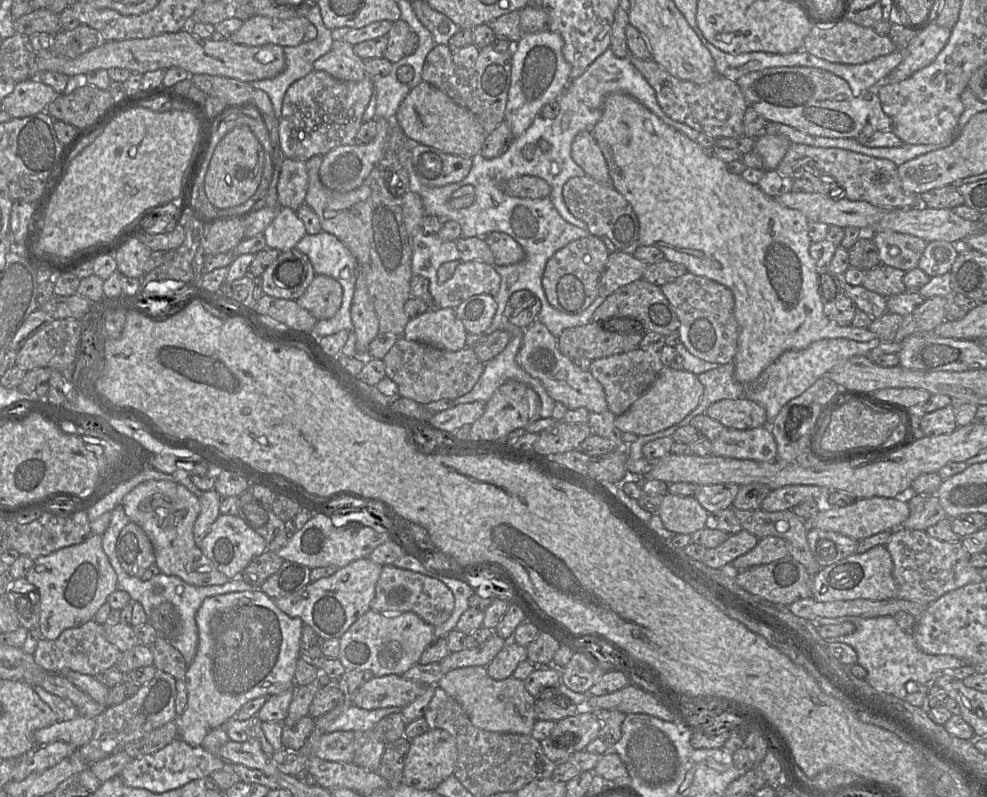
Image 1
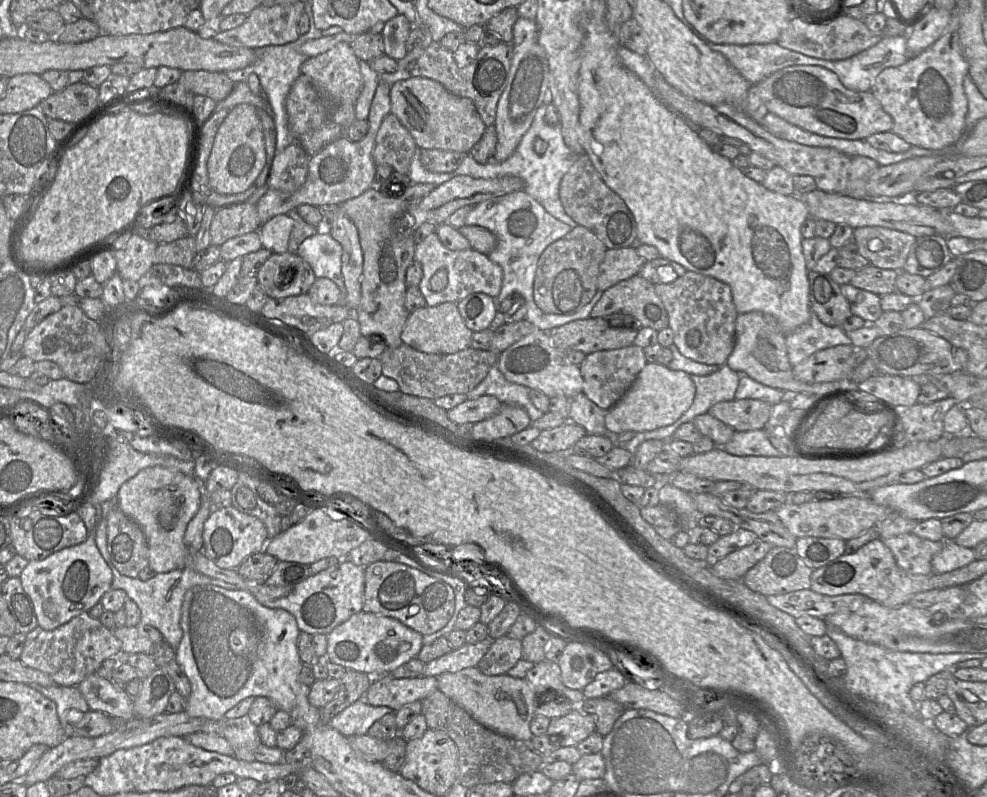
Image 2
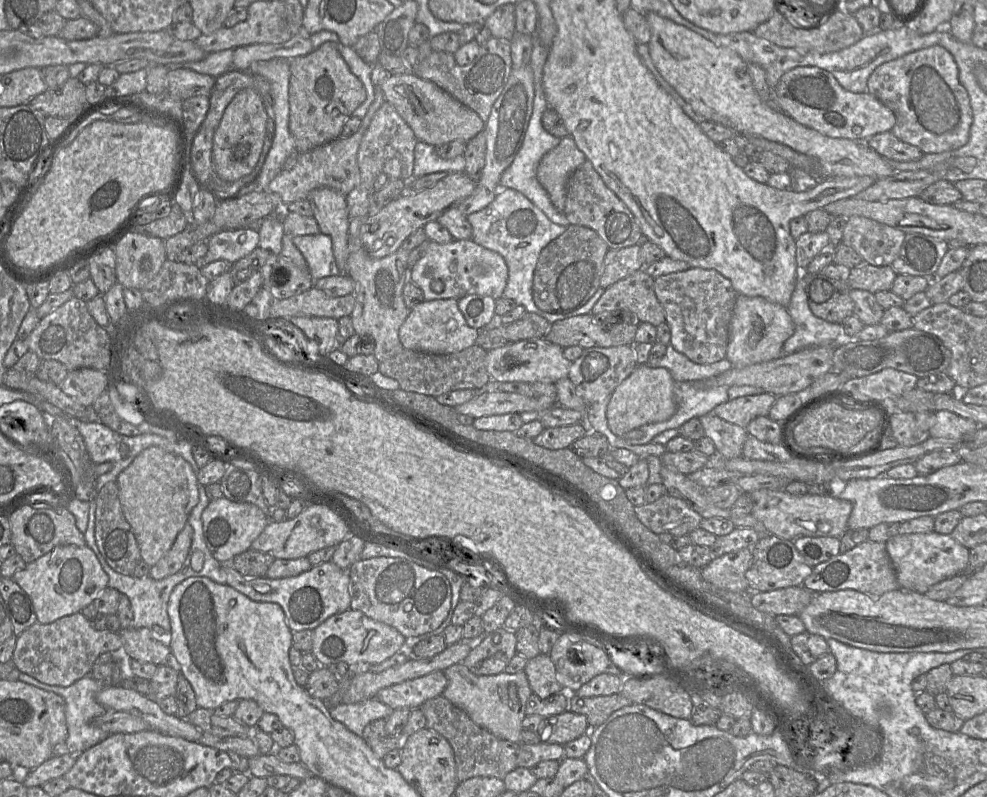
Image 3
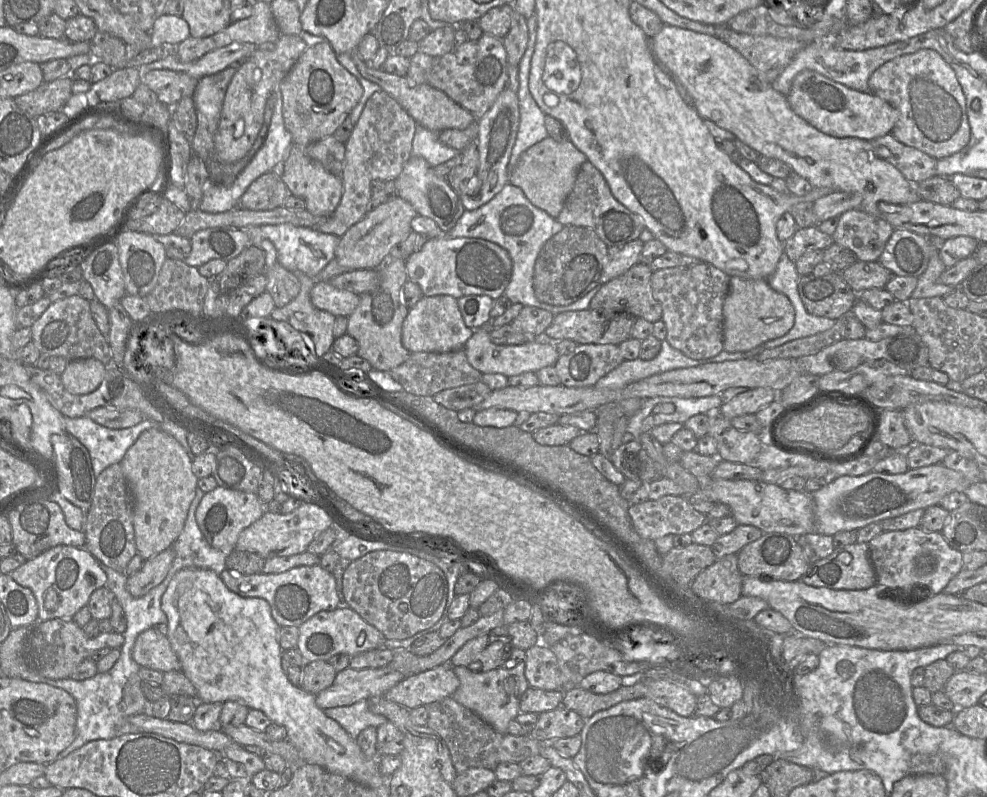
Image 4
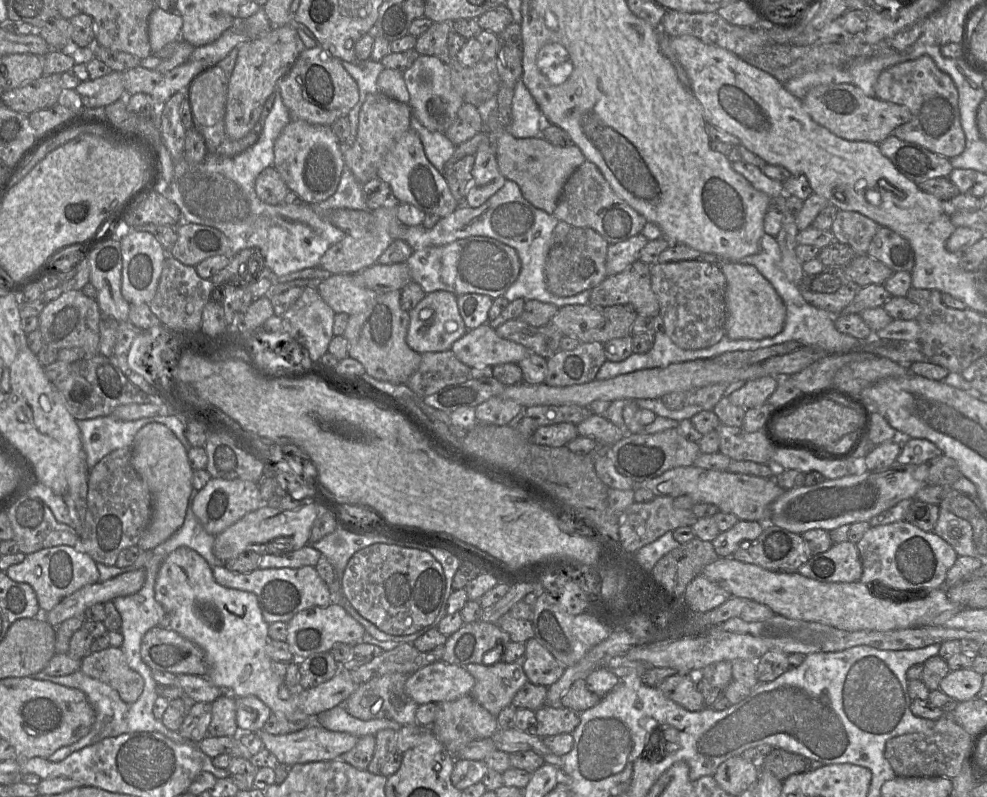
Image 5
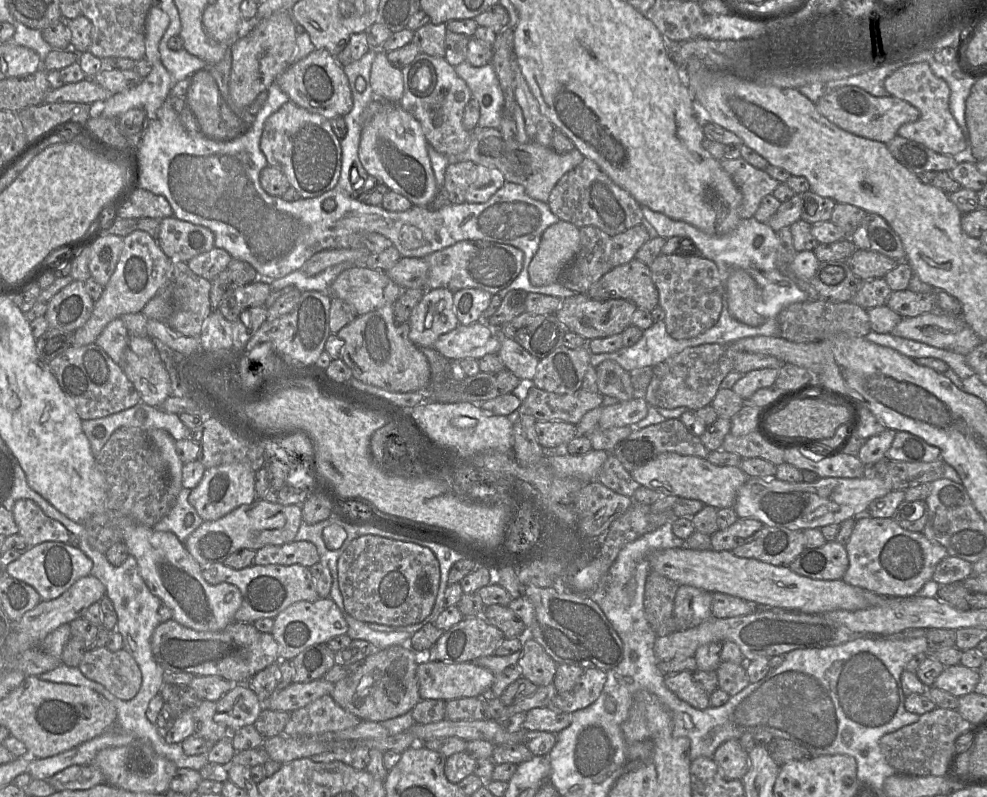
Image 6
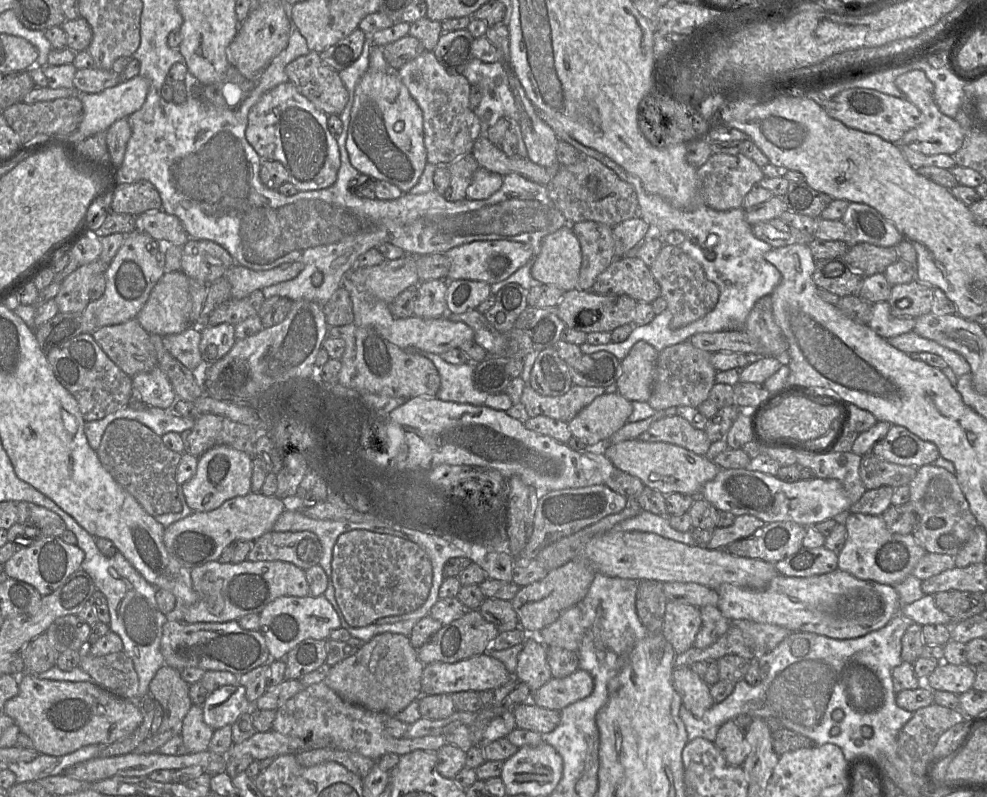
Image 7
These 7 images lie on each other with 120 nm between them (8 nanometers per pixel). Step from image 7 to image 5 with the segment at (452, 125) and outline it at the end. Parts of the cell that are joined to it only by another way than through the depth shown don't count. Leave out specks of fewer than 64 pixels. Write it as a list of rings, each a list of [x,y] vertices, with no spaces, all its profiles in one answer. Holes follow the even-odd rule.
[[[419,55],[413,64],[403,72],[403,78],[410,95],[408,104],[412,116],[428,130],[444,133],[464,104],[462,97],[452,86],[446,63],[435,56]]]

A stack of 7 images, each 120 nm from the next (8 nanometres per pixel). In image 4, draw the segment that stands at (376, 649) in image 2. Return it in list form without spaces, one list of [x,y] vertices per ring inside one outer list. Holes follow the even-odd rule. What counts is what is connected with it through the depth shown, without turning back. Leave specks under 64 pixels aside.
[[[337,608],[320,611],[299,626],[297,648],[308,661],[328,661],[336,654],[355,656],[361,652],[385,647],[386,637],[373,625],[366,622],[356,611]]]

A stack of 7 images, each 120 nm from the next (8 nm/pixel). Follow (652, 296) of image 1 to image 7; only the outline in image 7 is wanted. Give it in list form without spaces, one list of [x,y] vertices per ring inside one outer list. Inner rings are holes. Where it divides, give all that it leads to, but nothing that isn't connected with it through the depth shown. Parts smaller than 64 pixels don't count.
[[[638,257],[615,258],[598,275],[591,290],[602,295],[627,295],[650,304],[660,296],[659,284],[650,267]]]

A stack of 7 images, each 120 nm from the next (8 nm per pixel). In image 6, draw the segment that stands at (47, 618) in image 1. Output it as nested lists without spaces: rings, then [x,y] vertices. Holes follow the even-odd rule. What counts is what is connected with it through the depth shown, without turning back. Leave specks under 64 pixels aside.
[[[46,541],[31,546],[20,557],[9,563],[6,573],[32,586],[42,600],[52,600],[64,593],[78,579],[90,575],[92,560],[79,548],[68,543]]]

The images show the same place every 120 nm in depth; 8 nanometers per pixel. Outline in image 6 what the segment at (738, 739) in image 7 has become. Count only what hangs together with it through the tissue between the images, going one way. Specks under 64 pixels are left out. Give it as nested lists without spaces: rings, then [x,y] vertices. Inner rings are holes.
[[[738,739],[722,743],[716,749],[713,759],[722,776],[729,780],[742,780],[749,768],[748,752],[741,747]]]

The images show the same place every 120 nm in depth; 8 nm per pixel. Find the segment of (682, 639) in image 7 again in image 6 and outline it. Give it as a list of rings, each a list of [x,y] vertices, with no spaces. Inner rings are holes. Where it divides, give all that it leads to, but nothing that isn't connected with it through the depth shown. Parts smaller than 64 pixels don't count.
[[[679,585],[674,598],[673,616],[676,621],[697,626],[712,617],[712,593],[693,586]]]

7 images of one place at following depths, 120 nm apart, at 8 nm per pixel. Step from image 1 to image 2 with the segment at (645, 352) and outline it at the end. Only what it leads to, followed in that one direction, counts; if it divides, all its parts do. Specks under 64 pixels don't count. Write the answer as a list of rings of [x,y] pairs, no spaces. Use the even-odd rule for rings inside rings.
[[[635,344],[590,353],[579,365],[583,378],[582,393],[599,408],[607,411],[625,395],[647,363],[644,348]]]

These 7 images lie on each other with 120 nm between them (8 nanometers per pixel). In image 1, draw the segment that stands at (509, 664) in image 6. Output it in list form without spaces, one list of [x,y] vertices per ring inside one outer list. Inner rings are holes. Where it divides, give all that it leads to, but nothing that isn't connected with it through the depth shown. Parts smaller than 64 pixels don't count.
[[[485,666],[453,669],[435,687],[443,689],[455,699],[477,728],[499,733],[531,735],[537,721],[535,697],[527,691],[524,682],[512,676],[495,680],[489,676]]]

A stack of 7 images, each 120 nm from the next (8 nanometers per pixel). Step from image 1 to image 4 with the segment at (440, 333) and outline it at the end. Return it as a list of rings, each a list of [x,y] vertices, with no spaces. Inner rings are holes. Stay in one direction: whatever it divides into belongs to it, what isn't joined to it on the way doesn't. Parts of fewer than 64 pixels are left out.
[[[450,295],[423,296],[409,309],[402,325],[402,344],[410,353],[448,353],[464,349],[474,330],[467,327],[457,299]]]

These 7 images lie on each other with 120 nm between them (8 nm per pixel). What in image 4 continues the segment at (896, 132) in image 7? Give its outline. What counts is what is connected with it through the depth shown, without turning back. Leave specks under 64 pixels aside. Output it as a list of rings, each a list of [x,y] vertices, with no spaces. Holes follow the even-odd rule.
[[[804,70],[794,78],[791,90],[787,95],[787,100],[794,113],[819,131],[836,138],[856,137],[872,141],[876,138],[891,134],[899,118],[897,109],[879,96],[870,91],[860,92],[851,89],[813,70]]]

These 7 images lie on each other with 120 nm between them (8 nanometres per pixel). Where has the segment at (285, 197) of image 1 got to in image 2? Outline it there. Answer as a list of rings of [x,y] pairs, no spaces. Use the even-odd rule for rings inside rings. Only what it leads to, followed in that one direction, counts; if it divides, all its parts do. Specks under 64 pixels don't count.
[[[293,142],[284,150],[276,153],[269,179],[269,189],[292,193],[306,181],[310,156],[298,142]]]

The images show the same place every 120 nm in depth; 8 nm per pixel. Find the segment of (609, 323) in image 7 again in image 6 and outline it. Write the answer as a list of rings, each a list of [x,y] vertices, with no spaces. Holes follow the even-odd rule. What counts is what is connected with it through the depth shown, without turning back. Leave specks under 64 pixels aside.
[[[577,294],[561,300],[561,305],[555,315],[567,331],[582,336],[586,341],[621,334],[632,324],[632,315],[637,307],[634,303],[624,299],[598,301],[587,294]]]

